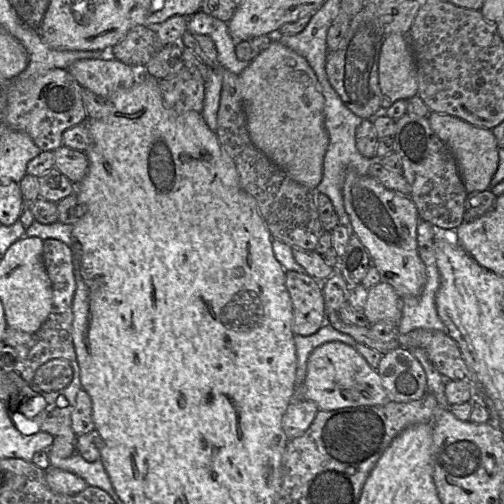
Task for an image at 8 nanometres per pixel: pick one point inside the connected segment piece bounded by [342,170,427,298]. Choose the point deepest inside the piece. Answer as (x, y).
(386, 222)

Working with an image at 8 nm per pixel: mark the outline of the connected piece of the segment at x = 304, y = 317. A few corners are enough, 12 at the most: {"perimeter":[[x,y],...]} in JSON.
{"perimeter":[[286,272],[294,335],[326,322],[321,282]]}

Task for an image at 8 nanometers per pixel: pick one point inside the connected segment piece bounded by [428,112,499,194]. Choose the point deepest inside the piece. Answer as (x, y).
(475, 150)

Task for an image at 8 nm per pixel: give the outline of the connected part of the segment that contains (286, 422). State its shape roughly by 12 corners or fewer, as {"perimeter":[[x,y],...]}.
{"perimeter":[[291,401],[282,419],[289,440],[312,424],[319,407]]}

